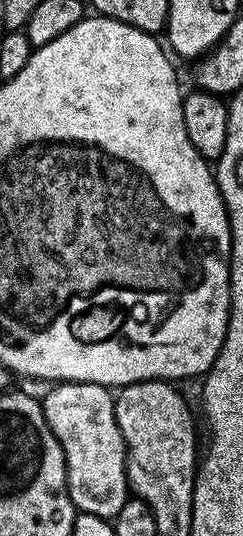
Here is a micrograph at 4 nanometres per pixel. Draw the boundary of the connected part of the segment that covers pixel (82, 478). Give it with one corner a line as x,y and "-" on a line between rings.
67,381
47,389
50,390
47,391
46,397
41,398
44,419
64,451
66,486
75,510
78,513
113,519
120,511
120,507
124,507
124,503
128,500
126,444
120,435
120,427
116,423
115,394
105,385
87,381

